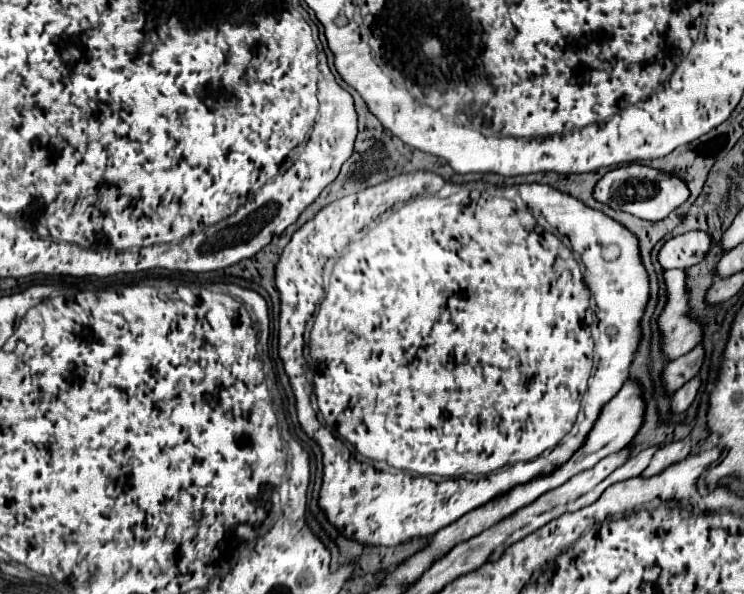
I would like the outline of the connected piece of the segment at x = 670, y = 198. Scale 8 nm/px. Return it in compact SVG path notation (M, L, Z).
M631 163L631 165L623 165L615 171L609 171L595 187L593 195L597 201L607 203L613 209L621 209L627 211L639 219L645 221L661 221L665 219L671 211L675 211L677 207L681 207L687 199L689 199L689 189L687 183L681 177L675 177L671 173L653 169L653 167L645 167L639 163Z

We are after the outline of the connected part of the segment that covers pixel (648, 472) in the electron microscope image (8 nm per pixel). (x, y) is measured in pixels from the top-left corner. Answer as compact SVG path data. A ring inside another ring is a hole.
M689 437L665 443L663 447L659 447L659 451L651 459L649 467L643 471L643 477L651 477L655 473L661 473L665 467L669 467L669 465L685 459L689 453L691 453L691 441L689 441Z

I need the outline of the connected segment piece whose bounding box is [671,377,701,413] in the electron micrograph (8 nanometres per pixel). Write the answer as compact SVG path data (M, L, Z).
M693 377L681 389L677 389L677 393L673 393L673 399L671 399L671 411L673 413L685 411L693 403L699 387L701 387L701 377Z

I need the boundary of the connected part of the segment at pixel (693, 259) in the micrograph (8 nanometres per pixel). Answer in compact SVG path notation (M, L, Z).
M689 231L669 239L659 251L663 269L689 269L705 259L713 245L713 237L705 231Z

